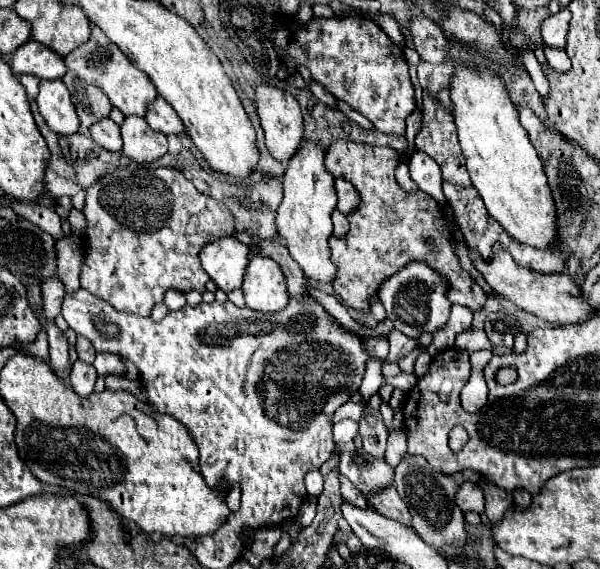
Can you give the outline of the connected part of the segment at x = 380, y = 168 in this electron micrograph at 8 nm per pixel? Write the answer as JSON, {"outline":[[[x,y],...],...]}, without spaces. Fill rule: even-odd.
{"outline":[[[347,140],[333,142],[325,156],[327,172],[351,182],[361,196],[359,206],[347,214],[347,236],[329,238],[331,260],[339,266],[337,280],[333,282],[339,302],[361,314],[371,314],[371,298],[379,294],[379,288],[387,278],[411,262],[427,262],[447,280],[447,298],[451,304],[461,304],[471,312],[481,312],[487,302],[487,294],[477,280],[461,268],[459,258],[455,256],[453,236],[447,234],[449,228],[443,220],[441,208],[429,194],[407,194],[401,190],[393,176],[399,160],[401,156],[393,148],[365,146]]]}

